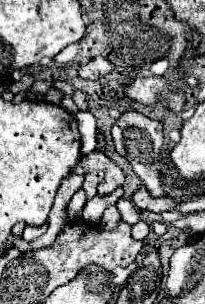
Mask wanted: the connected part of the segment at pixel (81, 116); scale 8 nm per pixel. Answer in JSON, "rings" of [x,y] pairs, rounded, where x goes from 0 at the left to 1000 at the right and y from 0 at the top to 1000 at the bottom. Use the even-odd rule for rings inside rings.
{"rings":[[[385,365],[361,378],[380,401],[380,428],[395,447],[395,503],[405,510],[439,507],[468,484],[468,431],[473,411],[463,385],[434,365]]]}

